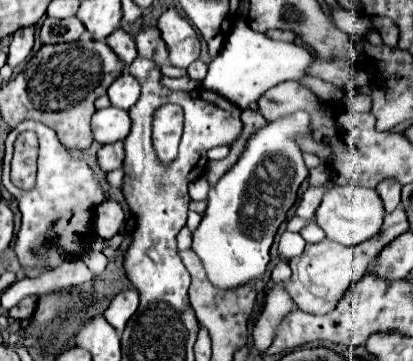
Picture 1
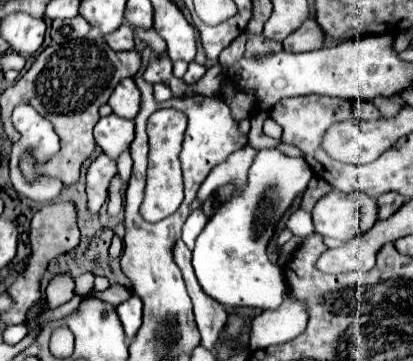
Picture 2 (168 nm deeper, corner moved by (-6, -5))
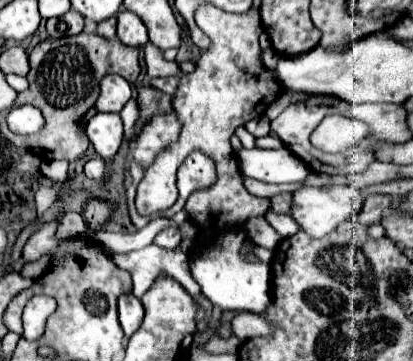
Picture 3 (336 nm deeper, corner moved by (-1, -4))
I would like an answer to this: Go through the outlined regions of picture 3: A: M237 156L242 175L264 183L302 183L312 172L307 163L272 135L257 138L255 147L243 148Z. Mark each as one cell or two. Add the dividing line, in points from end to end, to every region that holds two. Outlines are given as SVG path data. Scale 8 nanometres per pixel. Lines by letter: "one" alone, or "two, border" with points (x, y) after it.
A: two, border (255, 147), (269, 148), (283, 147)

